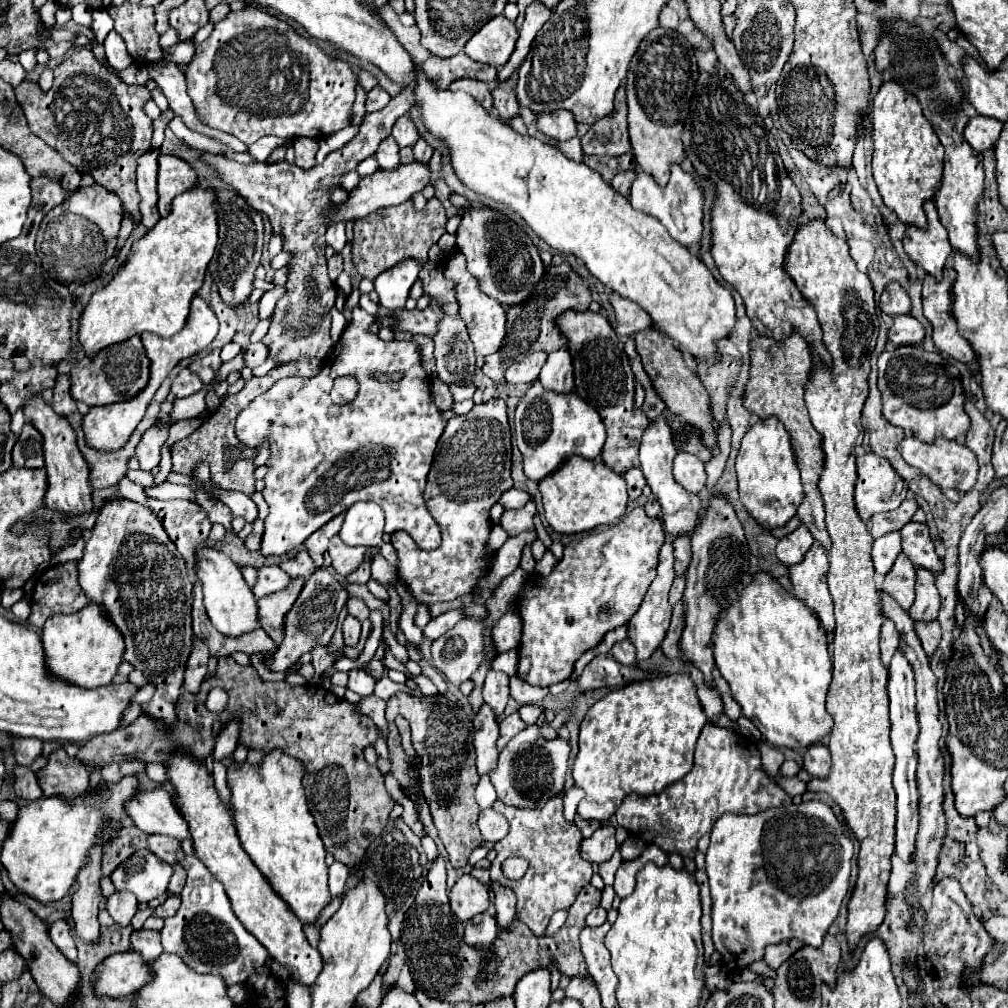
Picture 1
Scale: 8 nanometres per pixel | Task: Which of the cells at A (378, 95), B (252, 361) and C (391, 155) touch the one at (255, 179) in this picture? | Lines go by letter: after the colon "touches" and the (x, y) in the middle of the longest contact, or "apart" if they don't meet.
A: touches (381, 108)
B: touches (266, 347)
C: touches (381, 143)

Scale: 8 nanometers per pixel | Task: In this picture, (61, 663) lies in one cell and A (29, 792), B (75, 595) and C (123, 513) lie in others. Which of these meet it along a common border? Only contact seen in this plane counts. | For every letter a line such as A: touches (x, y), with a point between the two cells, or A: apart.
A: apart
B: touches (62, 613)
C: touches (113, 625)

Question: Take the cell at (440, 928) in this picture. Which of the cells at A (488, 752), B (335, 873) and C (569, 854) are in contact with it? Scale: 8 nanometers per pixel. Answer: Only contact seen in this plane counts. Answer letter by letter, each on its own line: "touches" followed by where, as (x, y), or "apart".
A: apart
B: apart
C: touches (576, 893)

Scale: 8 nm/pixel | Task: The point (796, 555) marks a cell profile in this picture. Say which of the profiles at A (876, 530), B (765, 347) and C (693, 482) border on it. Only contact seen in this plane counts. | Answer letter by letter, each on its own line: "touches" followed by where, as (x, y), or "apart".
A: apart
B: touches (809, 531)
C: apart

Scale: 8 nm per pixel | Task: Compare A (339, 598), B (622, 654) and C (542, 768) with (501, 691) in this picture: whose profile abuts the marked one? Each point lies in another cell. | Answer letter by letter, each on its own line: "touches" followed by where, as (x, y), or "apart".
A: apart
B: apart
C: apart

